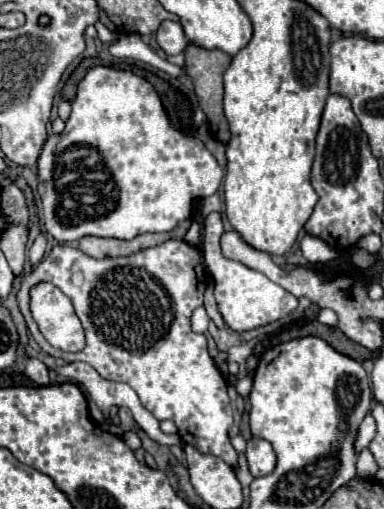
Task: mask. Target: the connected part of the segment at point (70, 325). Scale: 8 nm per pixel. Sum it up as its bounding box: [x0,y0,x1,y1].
[30,282,84,352]

